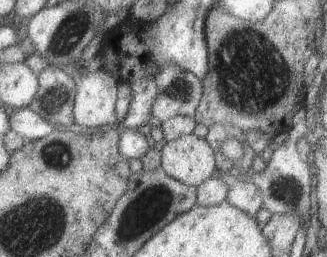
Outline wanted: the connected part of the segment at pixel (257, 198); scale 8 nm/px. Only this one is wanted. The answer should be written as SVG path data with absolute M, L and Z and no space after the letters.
M231 172L220 175L230 185L228 200L241 210L247 211L247 214L257 218L259 210L264 206L264 194L257 183L239 180Z

